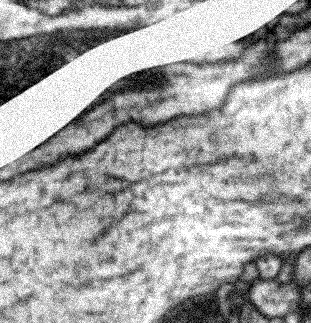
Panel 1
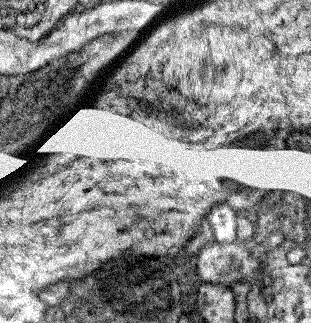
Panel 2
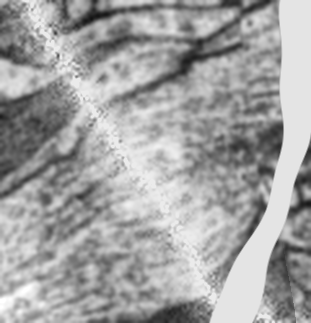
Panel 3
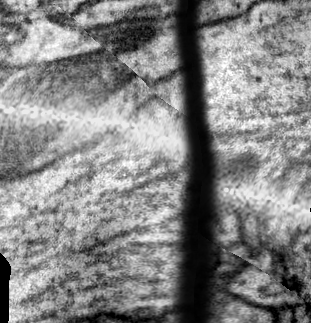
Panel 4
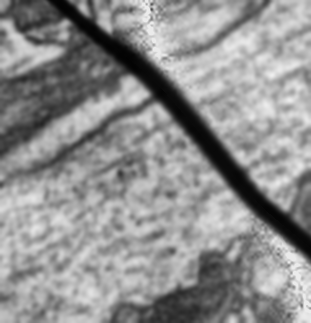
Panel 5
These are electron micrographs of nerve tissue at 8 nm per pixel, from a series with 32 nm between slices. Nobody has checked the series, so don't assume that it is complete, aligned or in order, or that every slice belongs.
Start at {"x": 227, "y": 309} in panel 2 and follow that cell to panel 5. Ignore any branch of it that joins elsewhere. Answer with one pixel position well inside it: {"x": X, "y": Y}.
{"x": 269, "y": 281}

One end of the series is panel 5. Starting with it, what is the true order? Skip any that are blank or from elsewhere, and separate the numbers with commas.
5, 1, 4, 3, 2

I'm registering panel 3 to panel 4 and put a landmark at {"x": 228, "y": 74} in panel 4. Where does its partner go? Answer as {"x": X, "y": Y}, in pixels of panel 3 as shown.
{"x": 261, "y": 58}

